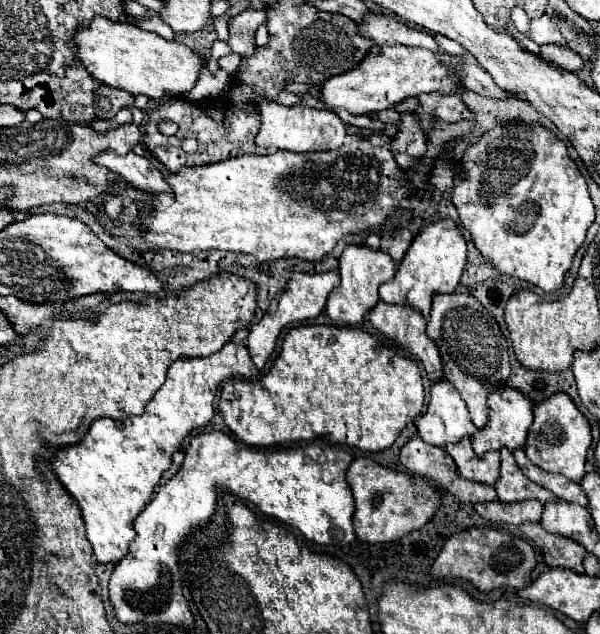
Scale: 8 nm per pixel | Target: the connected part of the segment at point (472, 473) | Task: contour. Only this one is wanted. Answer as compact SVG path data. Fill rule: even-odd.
M466 437L458 445L448 445L446 453L454 459L458 473L464 479L484 483L490 487L496 485L500 477L500 453L498 451L490 451L484 457L476 457L470 445L470 437Z

